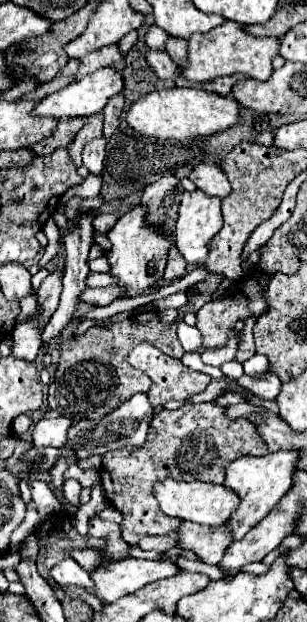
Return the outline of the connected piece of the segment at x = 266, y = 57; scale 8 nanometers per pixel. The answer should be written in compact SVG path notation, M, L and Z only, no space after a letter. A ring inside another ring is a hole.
M224 21L220 27L208 33L196 33L188 37L188 57L180 65L182 77L188 81L212 81L216 77L244 73L256 81L268 81L272 75L272 57L278 55L278 39L272 37L252 37L234 21Z

